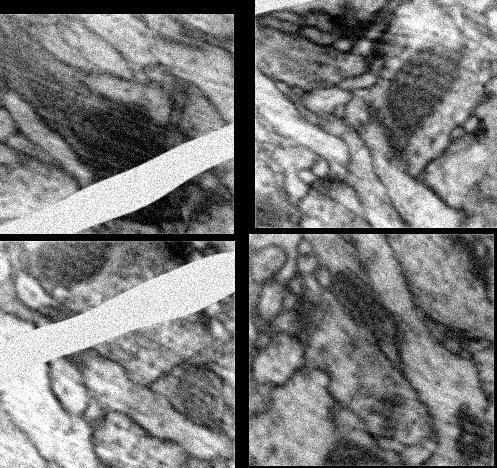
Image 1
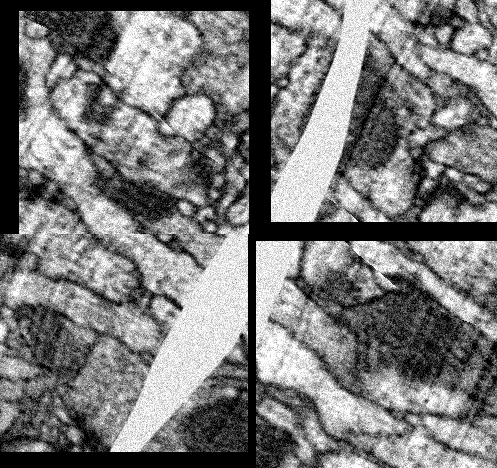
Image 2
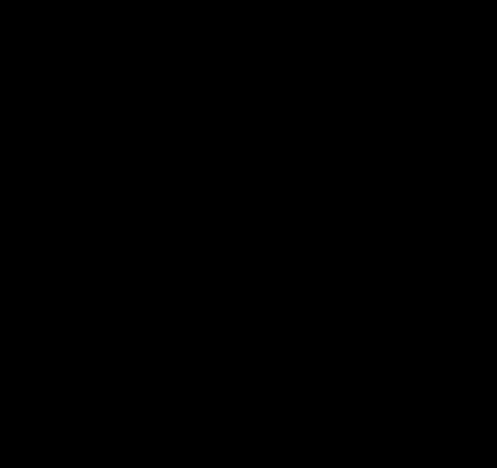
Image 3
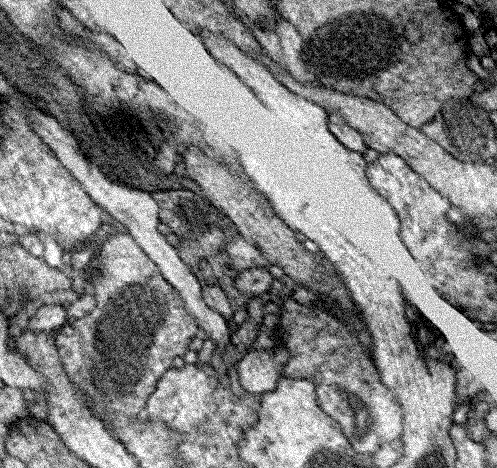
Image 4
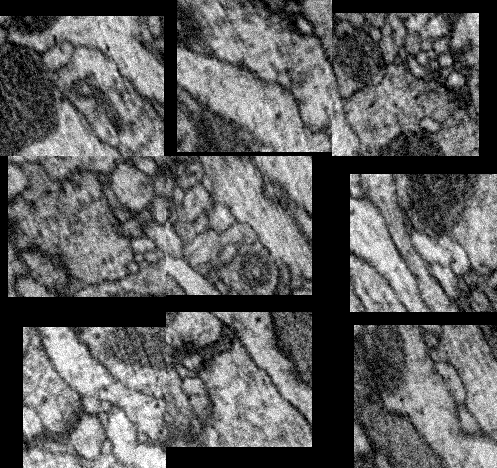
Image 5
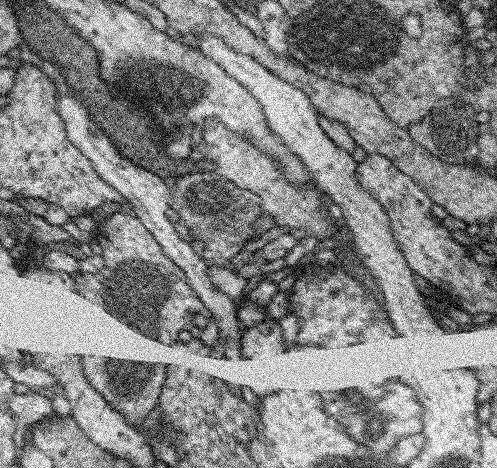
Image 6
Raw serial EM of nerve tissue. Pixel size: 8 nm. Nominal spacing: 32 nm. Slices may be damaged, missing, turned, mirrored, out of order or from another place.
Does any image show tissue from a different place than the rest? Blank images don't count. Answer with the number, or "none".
none

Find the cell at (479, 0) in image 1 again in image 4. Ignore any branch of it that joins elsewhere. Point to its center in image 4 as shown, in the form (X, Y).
(206, 245)

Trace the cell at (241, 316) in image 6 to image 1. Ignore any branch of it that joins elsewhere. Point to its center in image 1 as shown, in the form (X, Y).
(271, 300)

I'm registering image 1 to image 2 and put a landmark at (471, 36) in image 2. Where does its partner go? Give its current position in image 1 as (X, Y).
(294, 161)

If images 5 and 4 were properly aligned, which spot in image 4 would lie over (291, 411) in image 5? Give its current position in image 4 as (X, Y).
(49, 154)

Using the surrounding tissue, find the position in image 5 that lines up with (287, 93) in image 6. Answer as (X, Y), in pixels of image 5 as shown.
(380, 232)

